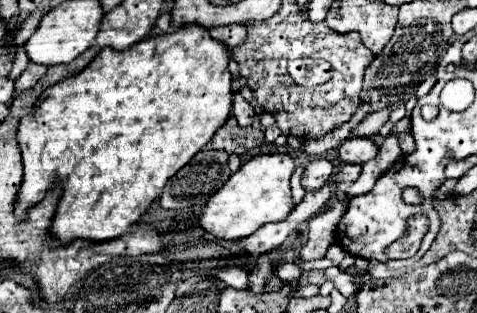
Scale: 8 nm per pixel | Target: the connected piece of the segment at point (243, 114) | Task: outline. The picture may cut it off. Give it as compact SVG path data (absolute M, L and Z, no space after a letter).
M235 95L235 101L233 101L233 115L237 119L237 123L241 127L249 127L255 119L255 107L251 103L247 103L241 95Z

